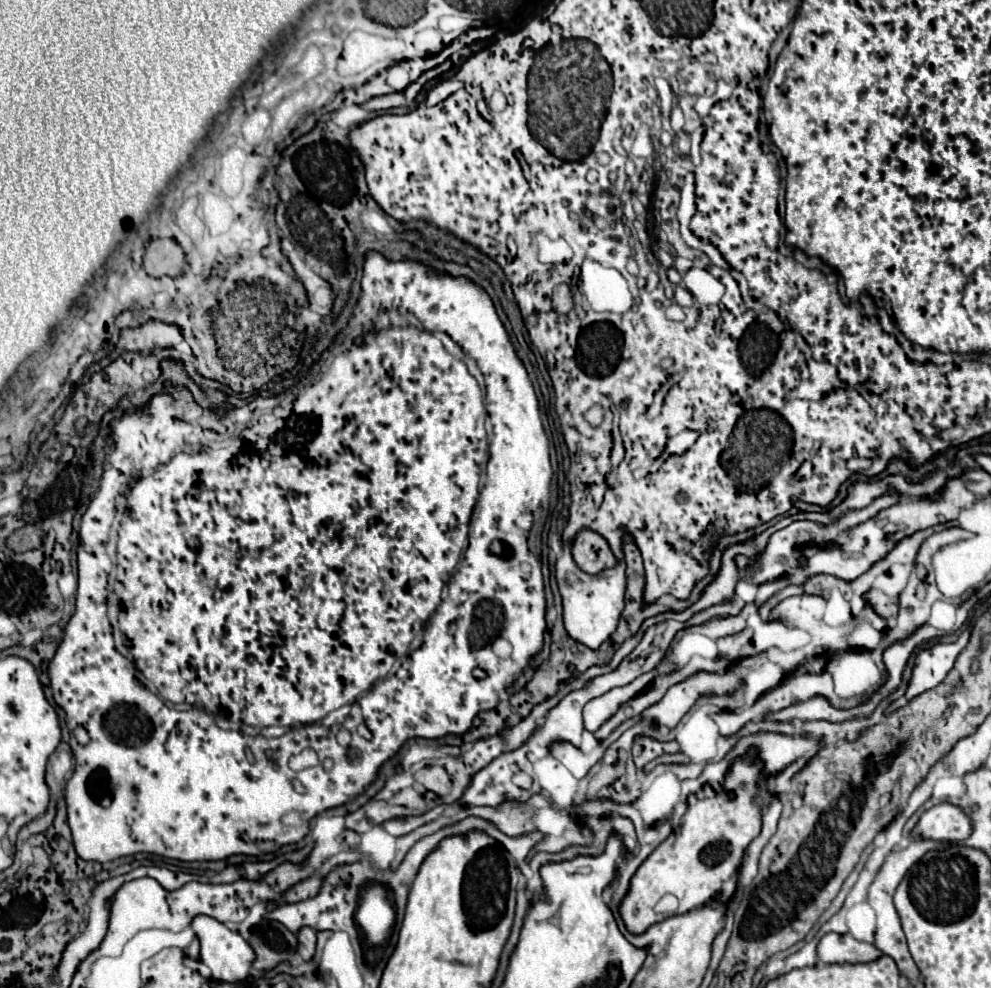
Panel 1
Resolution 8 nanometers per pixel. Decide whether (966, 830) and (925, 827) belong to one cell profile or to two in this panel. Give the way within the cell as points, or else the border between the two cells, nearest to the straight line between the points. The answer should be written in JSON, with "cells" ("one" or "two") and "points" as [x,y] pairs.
{"cells":"one","points":[[961,823],[945,829]]}

